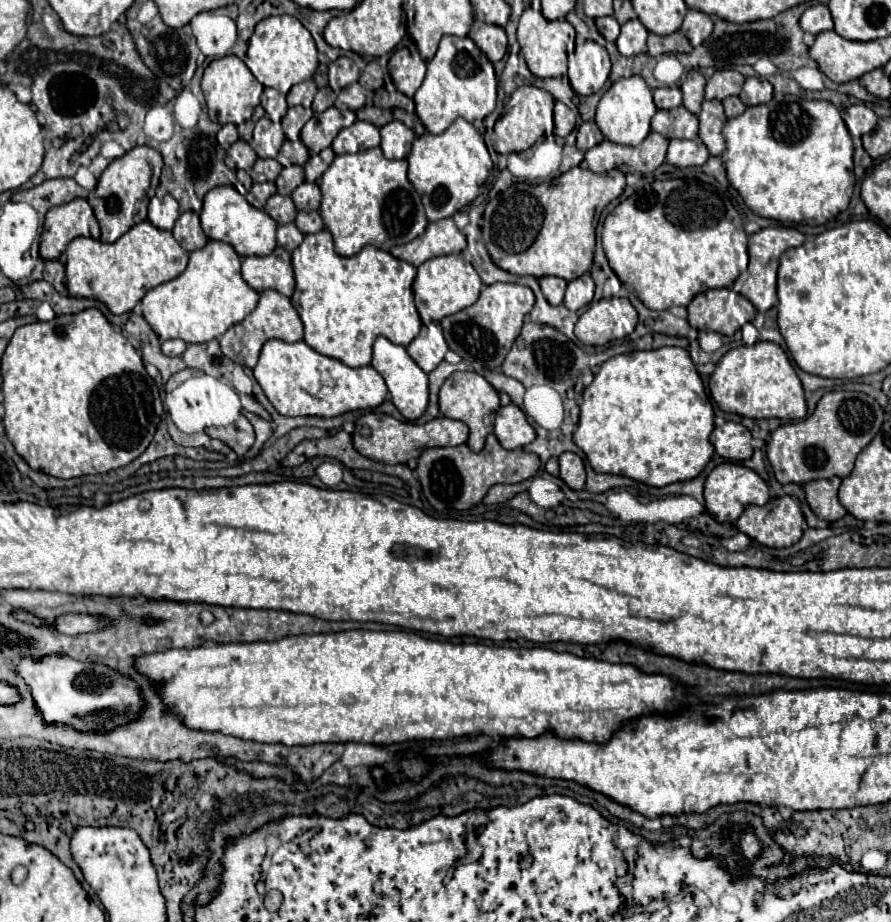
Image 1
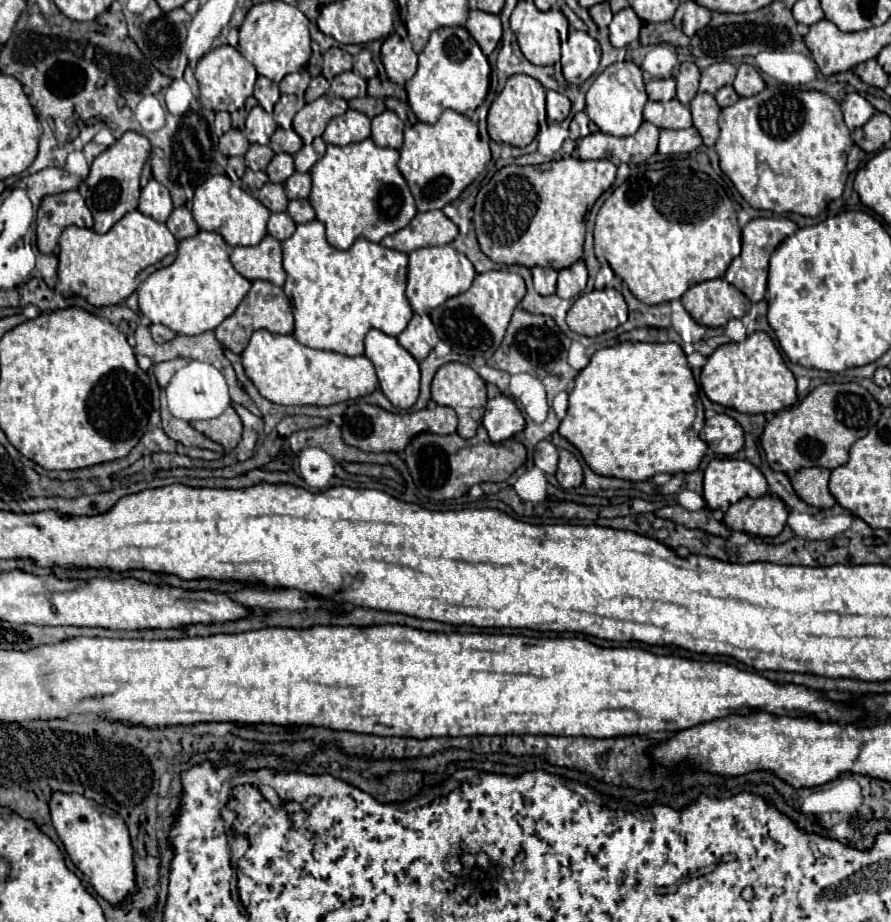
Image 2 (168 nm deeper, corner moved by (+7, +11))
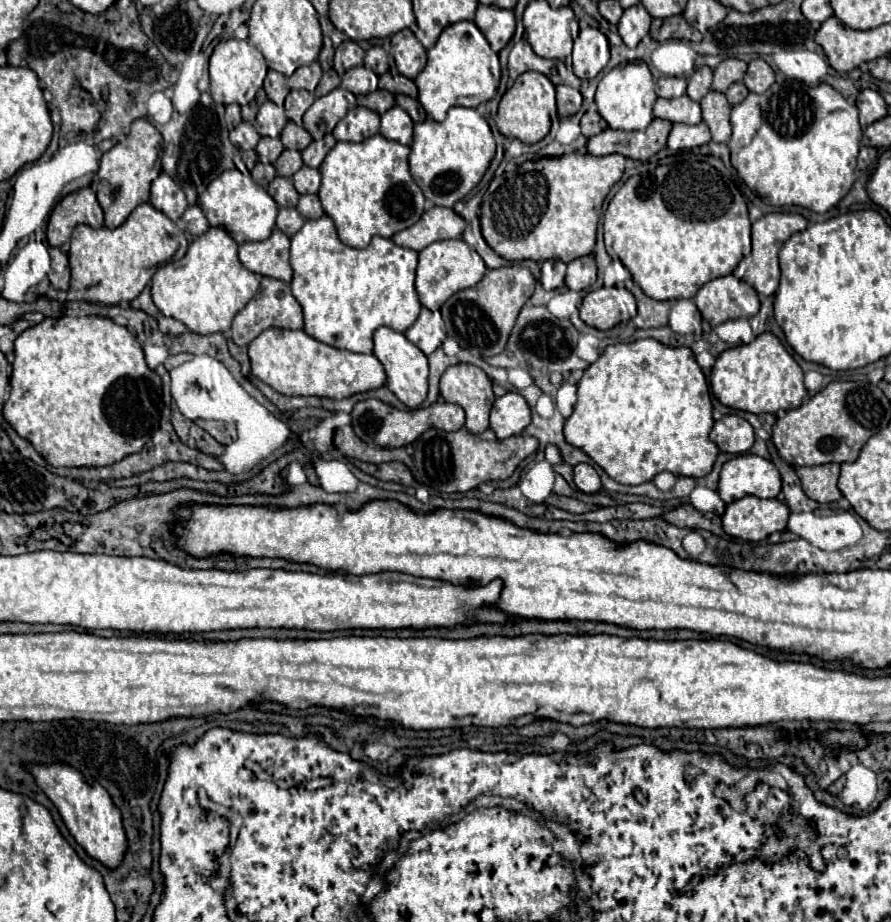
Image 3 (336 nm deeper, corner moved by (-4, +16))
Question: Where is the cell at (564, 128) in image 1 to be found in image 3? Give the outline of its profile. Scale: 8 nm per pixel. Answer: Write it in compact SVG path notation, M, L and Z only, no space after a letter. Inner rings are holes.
M557 86L557 110L559 116L573 116L581 108L581 94L571 86Z

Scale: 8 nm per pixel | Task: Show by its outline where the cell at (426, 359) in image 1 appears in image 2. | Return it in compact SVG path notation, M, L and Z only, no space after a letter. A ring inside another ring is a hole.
M414 313L408 327L396 339L406 351L410 351L410 355L416 361L422 361L438 343L436 329L434 329L434 325L426 313L424 315Z

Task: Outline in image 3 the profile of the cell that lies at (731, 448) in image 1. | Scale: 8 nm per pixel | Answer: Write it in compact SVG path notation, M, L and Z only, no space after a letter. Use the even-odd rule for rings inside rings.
M727 414L715 422L709 438L719 446L721 452L745 454L755 442L755 432L745 418Z

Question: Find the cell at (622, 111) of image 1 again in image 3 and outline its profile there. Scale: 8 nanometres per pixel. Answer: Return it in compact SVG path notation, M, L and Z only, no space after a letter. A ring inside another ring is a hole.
M629 62L615 66L611 72L607 72L601 78L595 94L595 104L599 108L599 114L607 120L609 128L617 130L645 130L655 118L653 116L655 100L657 100L655 82L645 62Z

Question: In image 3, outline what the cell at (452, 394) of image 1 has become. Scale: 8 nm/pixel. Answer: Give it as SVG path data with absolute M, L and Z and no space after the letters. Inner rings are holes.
M449 366L441 376L441 396L447 402L459 404L465 410L465 428L469 432L481 434L489 428L489 412L495 402L495 394L493 382L479 366Z

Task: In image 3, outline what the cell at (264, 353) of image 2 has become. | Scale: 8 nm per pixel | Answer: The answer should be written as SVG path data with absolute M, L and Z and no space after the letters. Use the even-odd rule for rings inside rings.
M267 328L249 344L249 358L253 374L285 396L321 396L341 400L385 384L385 370L375 354L357 354L333 348L307 336L303 330Z

